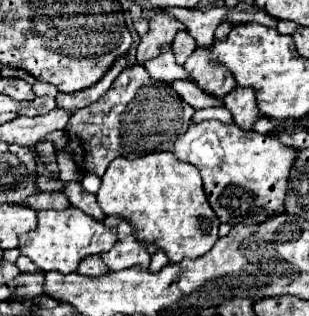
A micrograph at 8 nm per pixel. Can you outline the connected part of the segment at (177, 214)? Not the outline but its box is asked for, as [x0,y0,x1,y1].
[98,151,218,263]

